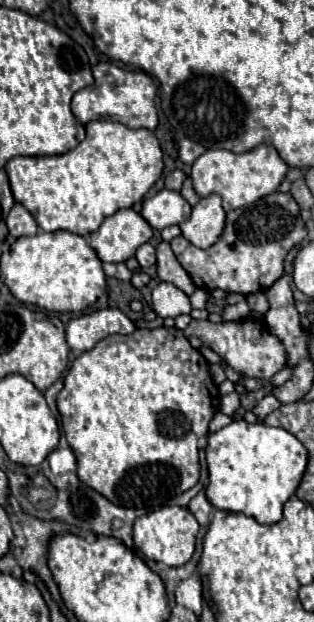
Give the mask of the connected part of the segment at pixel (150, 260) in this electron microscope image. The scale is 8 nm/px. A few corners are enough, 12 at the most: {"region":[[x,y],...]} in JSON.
{"region":[[150,243],[138,247],[142,269],[156,265],[156,249]]}

